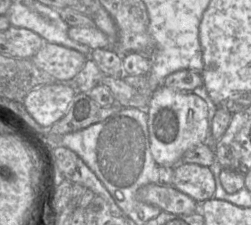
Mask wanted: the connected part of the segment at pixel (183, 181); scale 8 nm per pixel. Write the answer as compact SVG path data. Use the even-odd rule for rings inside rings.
M179 163L174 167L172 186L197 203L214 198L215 178L209 167Z

